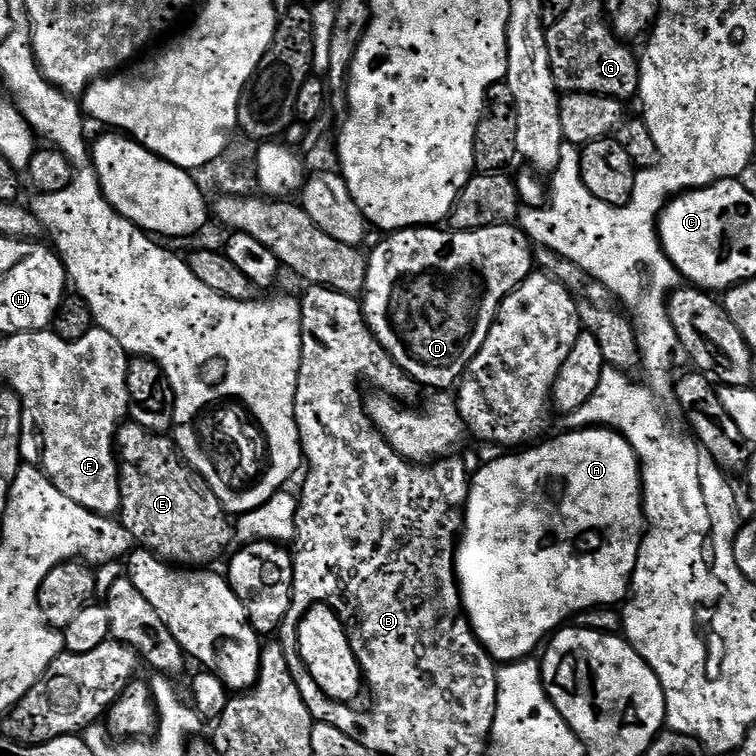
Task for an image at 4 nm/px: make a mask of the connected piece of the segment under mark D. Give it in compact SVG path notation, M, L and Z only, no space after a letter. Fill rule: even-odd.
M515 223L495 224L469 232L455 232L453 230L443 232L442 229L443 227L440 226L417 226L403 228L400 232L385 235L384 241L373 252L367 253L366 286L362 293L364 317L374 334L374 338L378 338L380 345L387 350L390 358L394 358L394 362L398 362L398 366L402 366L402 370L407 376L423 387L424 385L432 387L432 390L451 389L450 386L453 387L463 377L468 363L476 357L478 350L482 350L482 342L486 342L486 334L490 334L490 326L496 321L496 315L502 302L534 271L534 245L524 233L523 228Z

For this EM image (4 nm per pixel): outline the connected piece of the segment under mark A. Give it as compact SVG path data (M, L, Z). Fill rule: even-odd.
M593 426L590 428L576 428L571 431L572 432L564 432L561 436L554 437L553 440L545 439L543 442L537 443L535 446L525 447L523 450L517 451L515 454L504 454L508 456L500 456L497 460L492 460L489 464L482 465L477 472L475 469L470 476L470 483L468 485L468 504L464 508L464 531L458 541L458 547L456 549L456 579L460 582L460 597L464 600L464 613L467 614L468 620L472 624L474 634L480 639L482 646L490 653L492 659L497 662L529 659L529 657L535 653L532 651L547 638L548 632L554 631L555 628L562 627L571 616L577 615L576 617L579 617L585 612L592 611L593 608L607 608L609 606L616 606L616 603L619 605L621 602L627 601L630 595L632 575L636 569L638 554L640 553L640 543L644 540L644 529L646 527L644 518L644 482L641 479L640 459L636 457L636 451L630 446L630 442L626 437L620 432L614 431L613 428Z

